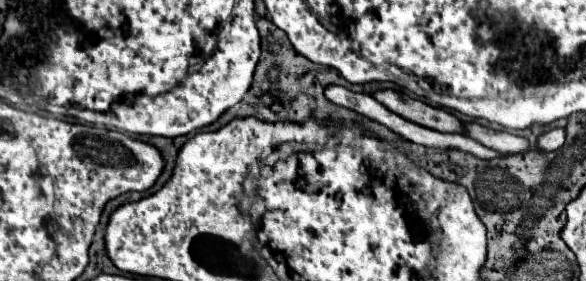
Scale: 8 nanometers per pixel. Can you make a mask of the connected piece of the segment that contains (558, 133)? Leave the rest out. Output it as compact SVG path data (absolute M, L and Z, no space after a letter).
M554 128L550 132L546 132L544 136L538 138L538 146L544 148L546 152L548 150L558 150L566 140L566 130L564 128Z

